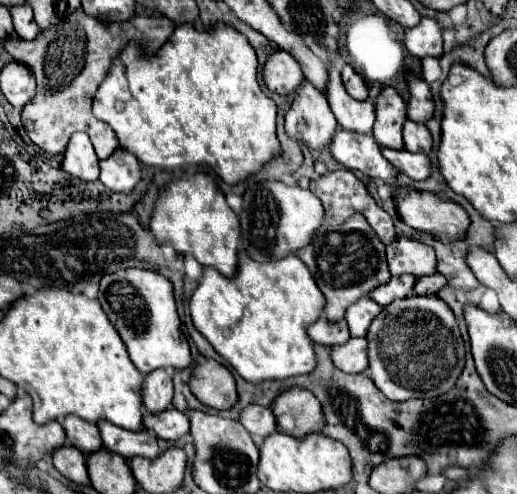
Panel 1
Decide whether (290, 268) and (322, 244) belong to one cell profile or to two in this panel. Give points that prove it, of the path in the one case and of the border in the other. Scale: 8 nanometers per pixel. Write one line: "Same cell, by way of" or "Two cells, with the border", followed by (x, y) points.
Two cells, with the border (297, 253), (298, 258), (309, 268), (320, 292), (324, 295), (325, 308), (323, 315)

